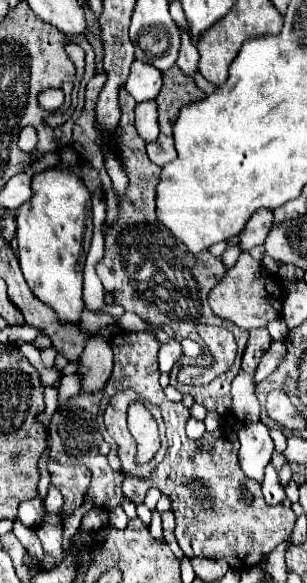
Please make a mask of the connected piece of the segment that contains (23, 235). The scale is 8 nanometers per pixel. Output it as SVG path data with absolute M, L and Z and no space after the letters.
M68 170L34 174L32 188L34 196L16 210L18 260L22 274L34 296L48 304L60 320L78 324L86 308L82 300L82 266L88 254L84 232L86 228L92 228L90 192L82 180Z

